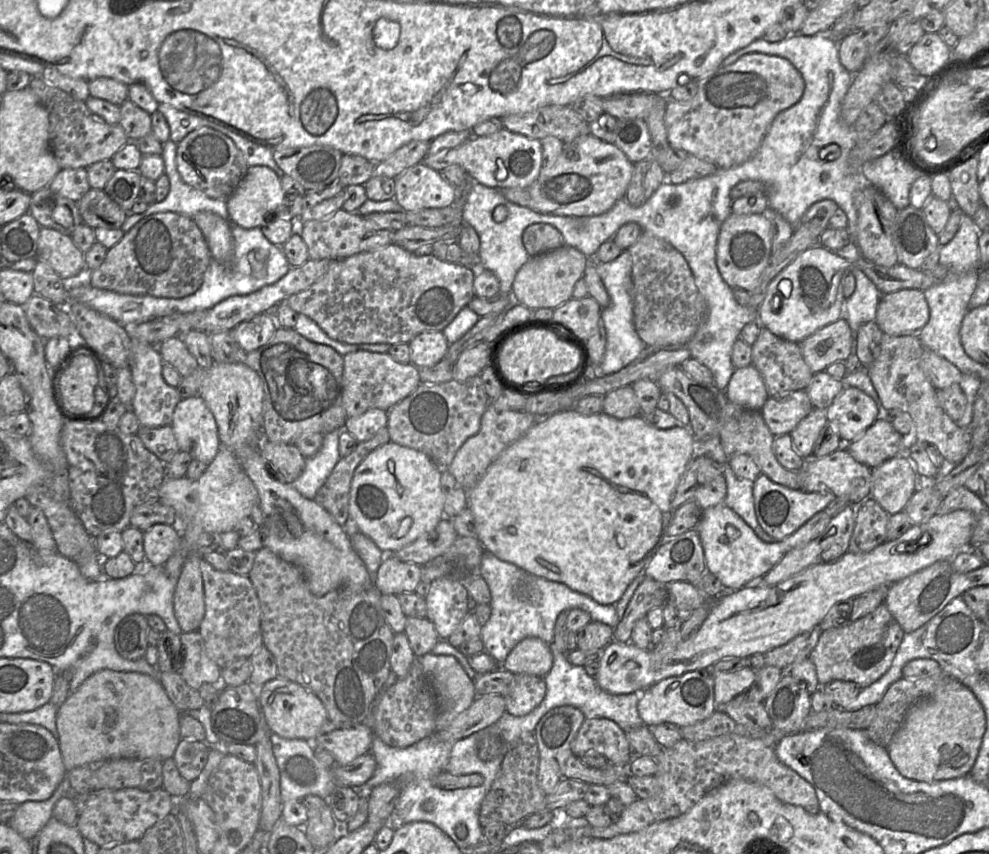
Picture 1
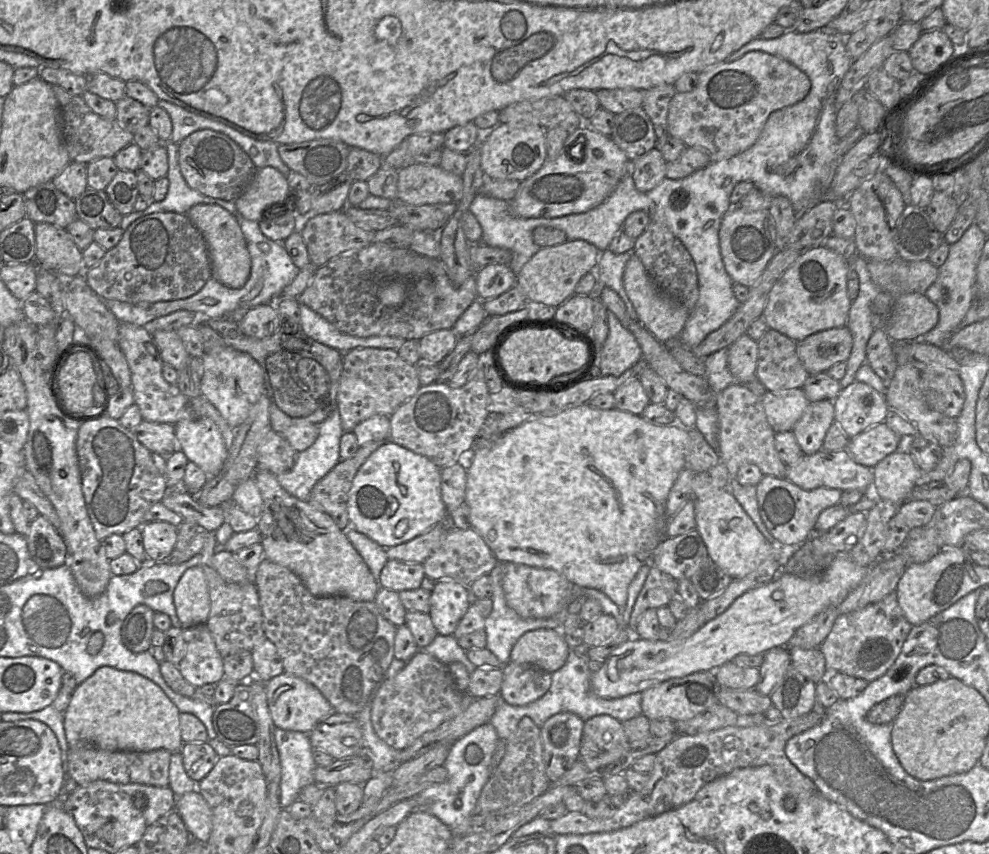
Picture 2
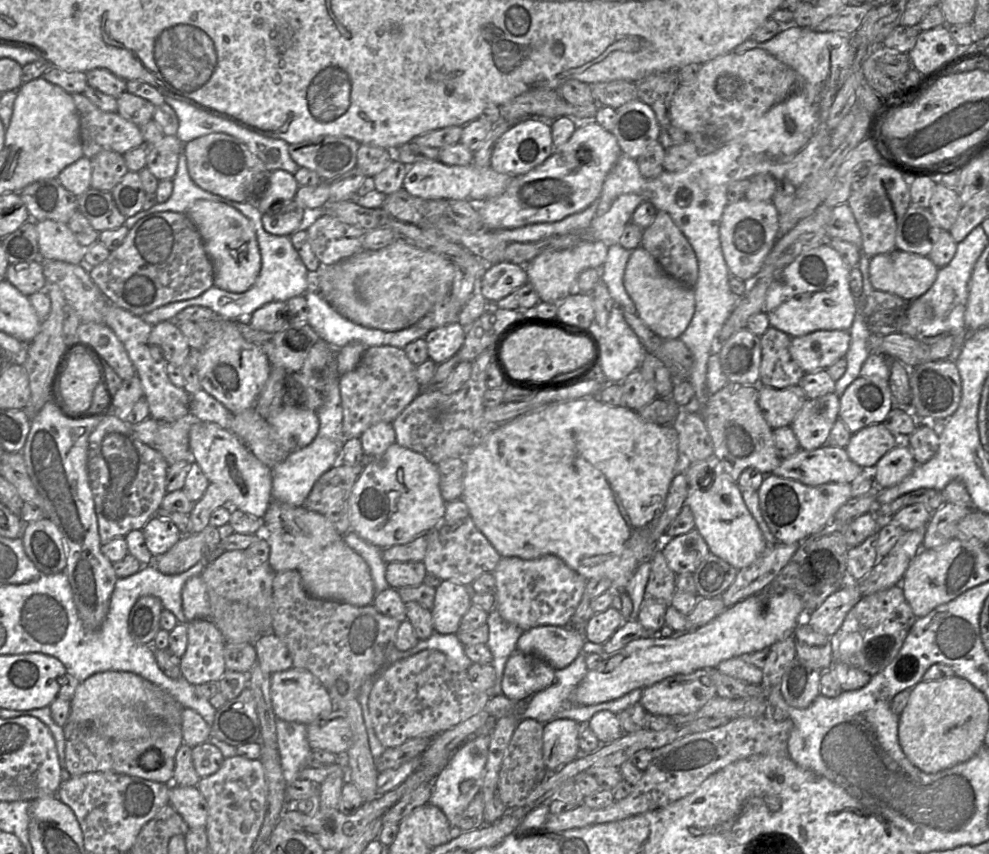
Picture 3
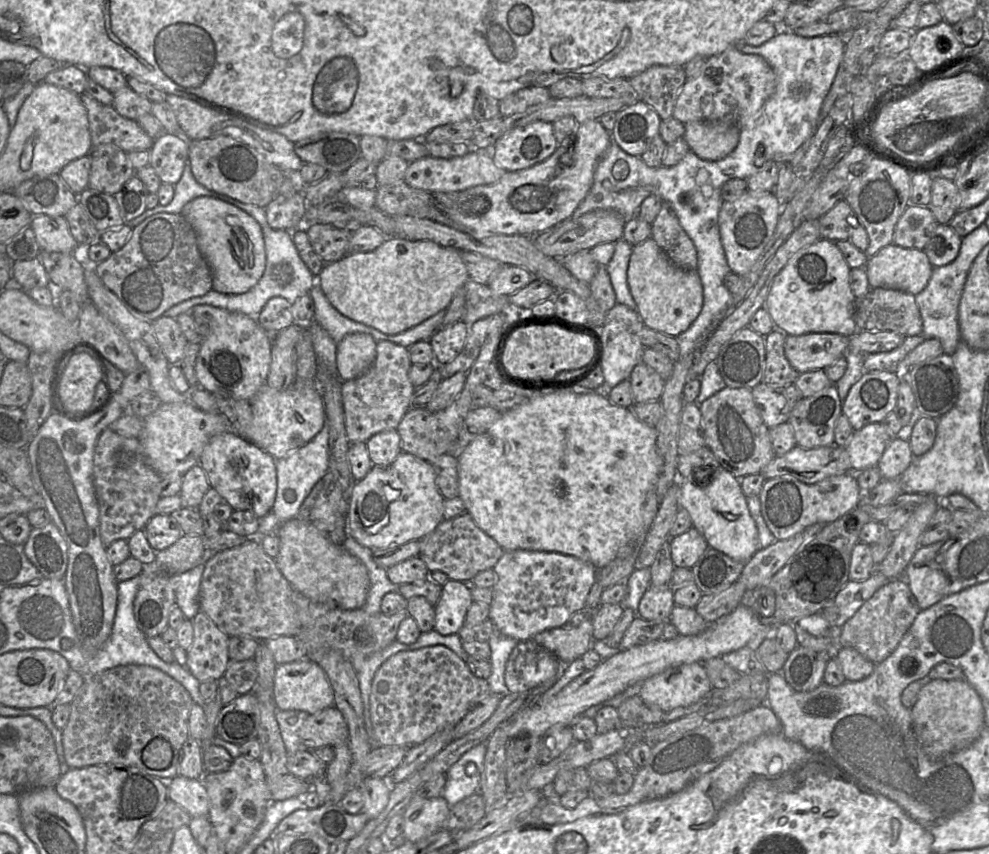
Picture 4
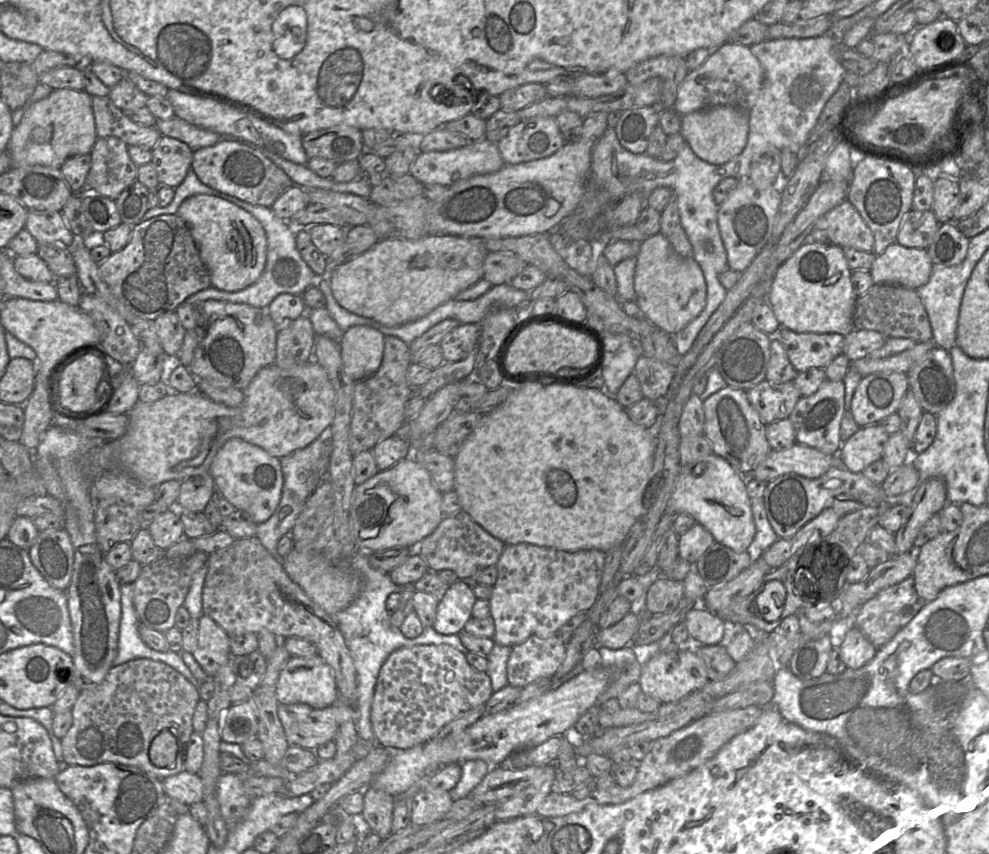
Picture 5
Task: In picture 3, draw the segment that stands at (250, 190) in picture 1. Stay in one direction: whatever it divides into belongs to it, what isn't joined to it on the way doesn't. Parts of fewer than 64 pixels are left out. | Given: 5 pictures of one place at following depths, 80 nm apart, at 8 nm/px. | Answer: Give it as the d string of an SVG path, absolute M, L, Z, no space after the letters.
M273 170L269 173L266 189L252 202L263 215L277 200L292 200L298 188L293 174L284 170Z

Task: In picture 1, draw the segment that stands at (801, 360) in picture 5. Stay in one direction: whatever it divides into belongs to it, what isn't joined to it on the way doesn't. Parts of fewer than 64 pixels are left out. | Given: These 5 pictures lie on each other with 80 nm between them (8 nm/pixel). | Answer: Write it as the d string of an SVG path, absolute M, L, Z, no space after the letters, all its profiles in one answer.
M842 317L799 343L803 359L813 374L834 362L845 362L852 352L852 331Z

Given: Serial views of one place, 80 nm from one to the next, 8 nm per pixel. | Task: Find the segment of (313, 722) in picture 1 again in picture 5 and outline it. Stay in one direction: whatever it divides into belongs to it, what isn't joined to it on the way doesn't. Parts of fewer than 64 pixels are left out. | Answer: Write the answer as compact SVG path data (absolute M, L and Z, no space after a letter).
M316 654L289 658L278 677L276 699L279 704L303 703L313 709L323 709L334 705L339 700L339 693L331 668Z

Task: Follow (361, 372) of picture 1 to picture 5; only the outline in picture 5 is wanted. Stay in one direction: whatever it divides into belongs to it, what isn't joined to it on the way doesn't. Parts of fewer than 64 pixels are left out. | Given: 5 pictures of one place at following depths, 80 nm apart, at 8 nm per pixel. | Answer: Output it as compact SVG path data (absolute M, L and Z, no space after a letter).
M385 336L383 359L378 371L354 384L349 432L349 449L353 456L372 450L376 444L398 434L406 423L405 403L413 393L406 377L410 365L411 354L408 345L397 337Z

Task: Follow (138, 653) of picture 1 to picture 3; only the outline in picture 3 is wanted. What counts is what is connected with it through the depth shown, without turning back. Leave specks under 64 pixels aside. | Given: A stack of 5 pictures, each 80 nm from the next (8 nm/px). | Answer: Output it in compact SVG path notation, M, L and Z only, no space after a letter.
M143 596L136 601L128 617L128 632L134 642L152 644L161 629L160 617L163 609L161 600L155 596Z

